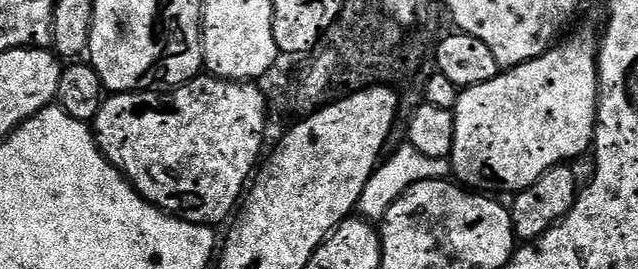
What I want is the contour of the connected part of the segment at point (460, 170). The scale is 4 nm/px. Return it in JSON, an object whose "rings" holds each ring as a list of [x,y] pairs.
{"rings":[[[583,30],[572,38],[566,38],[545,51],[540,58],[504,69],[493,80],[466,87],[460,93],[453,111],[455,135],[449,161],[454,177],[464,187],[475,192],[518,192],[541,180],[549,168],[570,163],[571,159],[592,149],[595,117],[599,111],[597,34],[596,31],[594,34],[591,30]]]}

